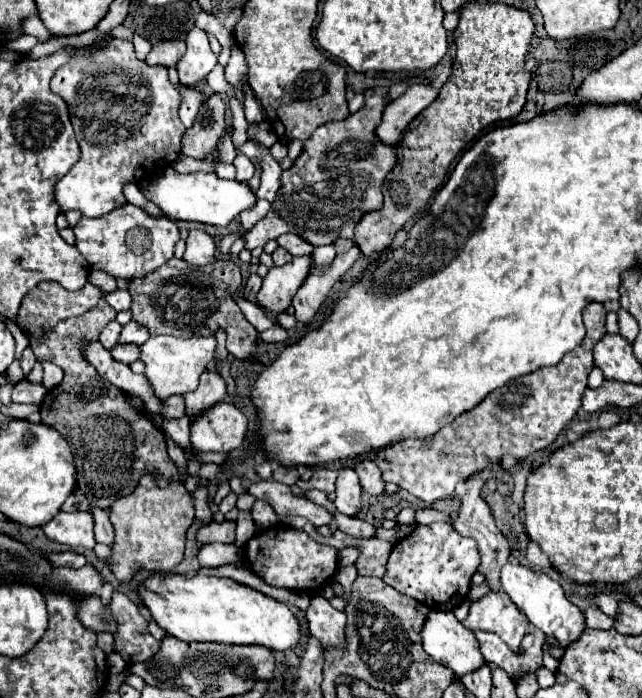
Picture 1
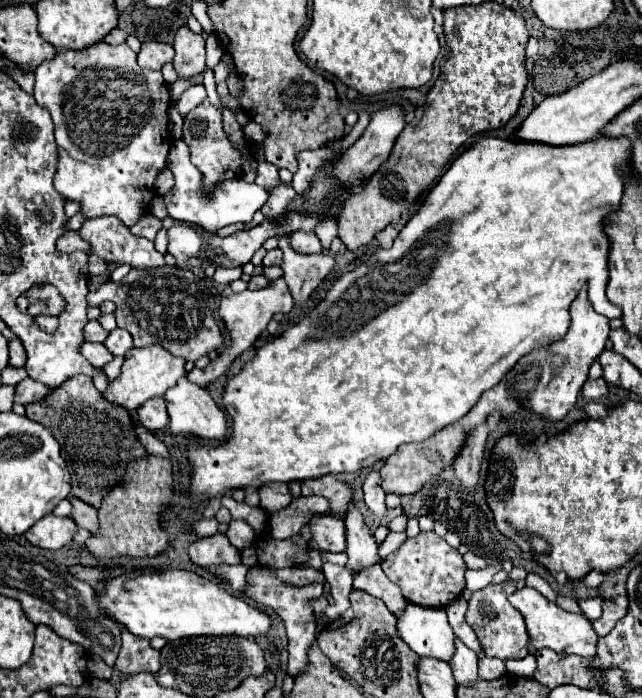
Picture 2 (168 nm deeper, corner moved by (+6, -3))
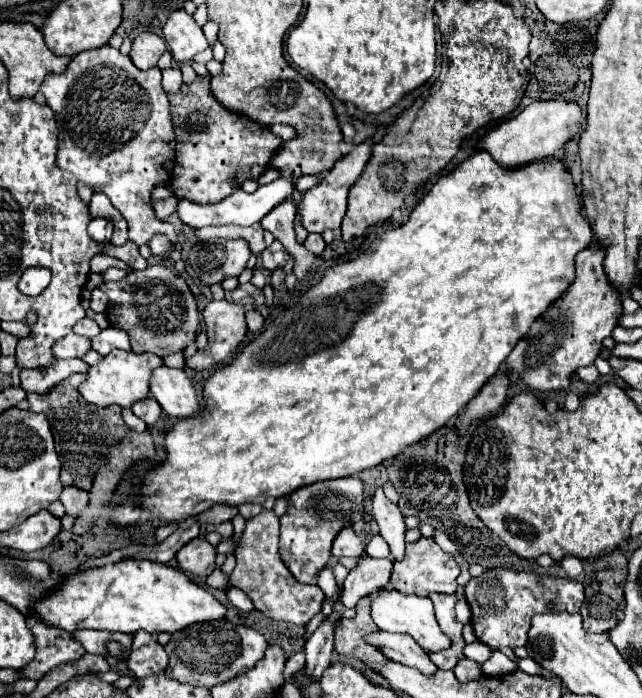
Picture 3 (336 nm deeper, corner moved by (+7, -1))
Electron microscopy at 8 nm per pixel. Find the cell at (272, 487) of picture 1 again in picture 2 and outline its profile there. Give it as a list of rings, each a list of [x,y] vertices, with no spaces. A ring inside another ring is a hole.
[[[319,513],[307,521],[311,539],[321,551],[345,551],[345,523],[339,517]]]

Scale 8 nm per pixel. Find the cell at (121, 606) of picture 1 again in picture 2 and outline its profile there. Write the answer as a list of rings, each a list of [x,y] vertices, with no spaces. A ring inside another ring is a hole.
[[[121,627],[121,649],[117,655],[115,667],[125,673],[155,673],[159,671],[159,651],[149,645],[147,639],[139,639],[137,635],[131,635],[129,631],[123,631]]]

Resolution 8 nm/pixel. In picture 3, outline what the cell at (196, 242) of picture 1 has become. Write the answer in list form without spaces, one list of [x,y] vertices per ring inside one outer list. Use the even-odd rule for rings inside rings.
[[[154,235],[148,241],[148,247],[150,247],[152,255],[160,255],[162,257],[162,255],[166,255],[172,249],[172,241],[166,235]]]

